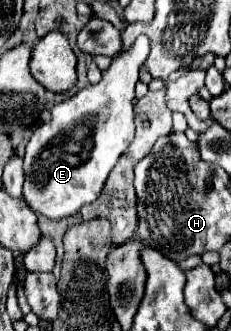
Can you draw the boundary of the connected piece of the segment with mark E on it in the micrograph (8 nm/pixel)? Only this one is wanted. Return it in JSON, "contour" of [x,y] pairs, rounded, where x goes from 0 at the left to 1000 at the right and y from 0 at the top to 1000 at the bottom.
{"contour":[[[602,106],[593,124],[550,148],[515,154],[489,172],[481,196],[446,215],[446,233],[411,257],[377,257],[342,269],[316,293],[229,317],[221,366],[169,378],[117,432],[108,456],[108,559],[100,559],[100,601],[126,625],[160,644],[186,644],[212,662],[264,662],[325,650],[359,619],[403,613],[481,511],[498,505],[524,462],[558,444],[584,414],[584,341],[576,341],[576,299],[584,299],[584,251],[602,245],[602,202],[645,166],[645,118],[636,106]]]}

